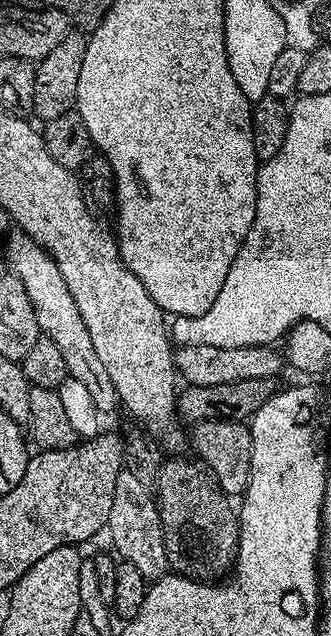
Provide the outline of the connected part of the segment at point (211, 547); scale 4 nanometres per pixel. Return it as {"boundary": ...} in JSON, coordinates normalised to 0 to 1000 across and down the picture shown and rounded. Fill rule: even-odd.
{"boundary":[[[498,720],[483,731],[465,780],[495,833],[508,890],[529,903],[559,910],[640,914],[710,887],[713,863],[725,858],[716,799],[601,726]]]}

